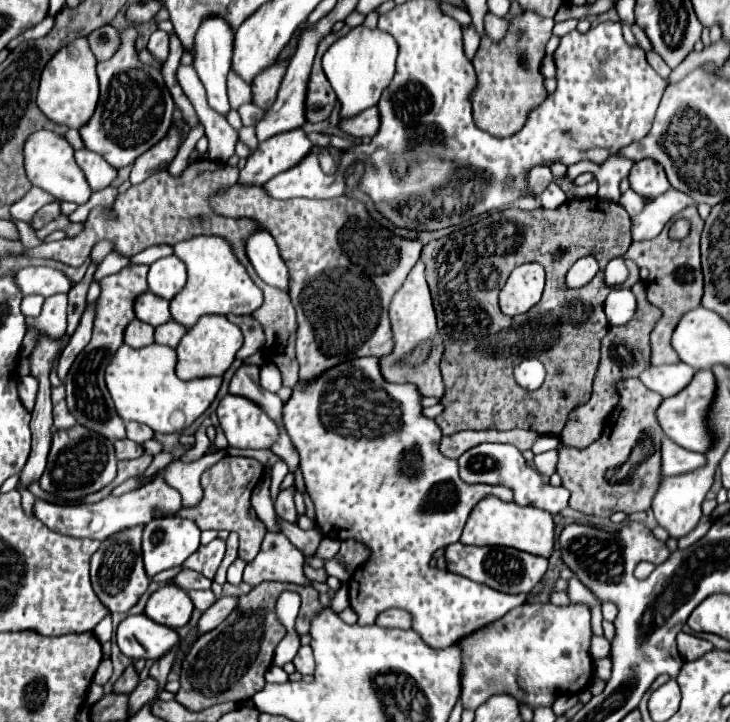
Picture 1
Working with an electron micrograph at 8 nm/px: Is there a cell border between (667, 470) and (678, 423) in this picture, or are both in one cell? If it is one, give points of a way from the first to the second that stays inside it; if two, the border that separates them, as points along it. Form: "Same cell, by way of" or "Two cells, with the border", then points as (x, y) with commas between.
Two cells, with the border (665, 437), (670, 438), (670, 440), (673, 440), (676, 444), (678, 444), (678, 446), (686, 448), (686, 450), (691, 450), (694, 452), (705, 454)

